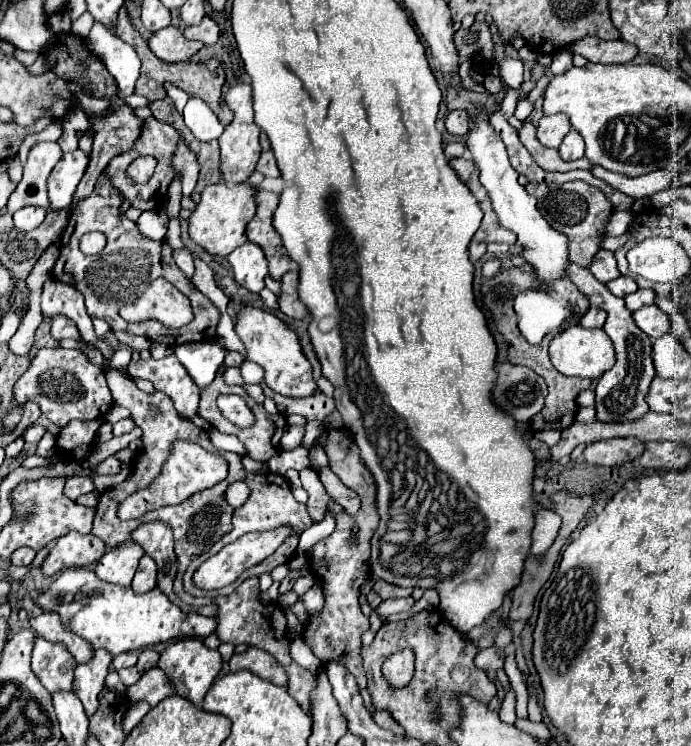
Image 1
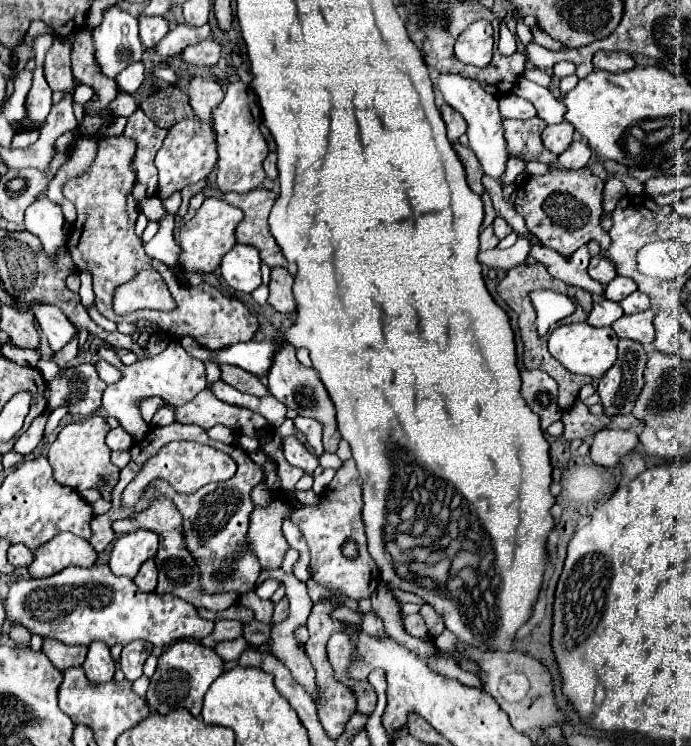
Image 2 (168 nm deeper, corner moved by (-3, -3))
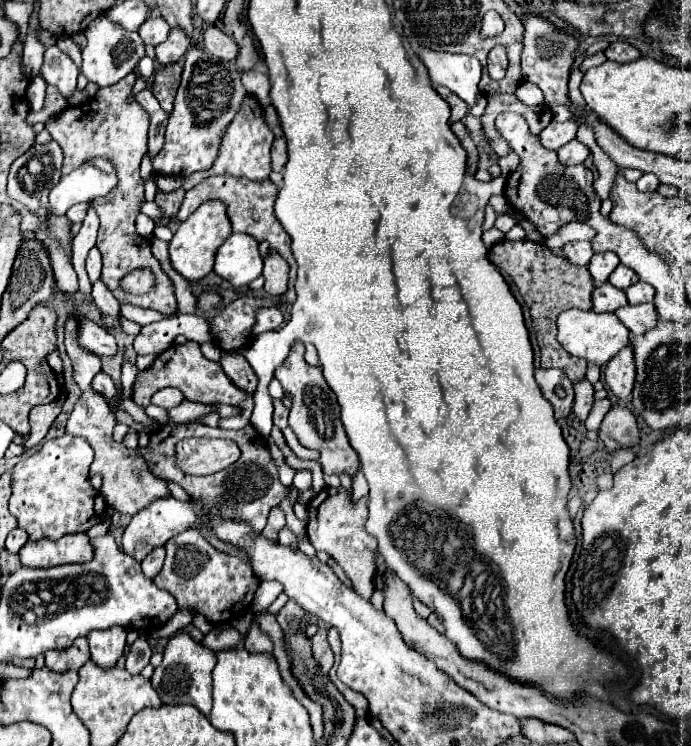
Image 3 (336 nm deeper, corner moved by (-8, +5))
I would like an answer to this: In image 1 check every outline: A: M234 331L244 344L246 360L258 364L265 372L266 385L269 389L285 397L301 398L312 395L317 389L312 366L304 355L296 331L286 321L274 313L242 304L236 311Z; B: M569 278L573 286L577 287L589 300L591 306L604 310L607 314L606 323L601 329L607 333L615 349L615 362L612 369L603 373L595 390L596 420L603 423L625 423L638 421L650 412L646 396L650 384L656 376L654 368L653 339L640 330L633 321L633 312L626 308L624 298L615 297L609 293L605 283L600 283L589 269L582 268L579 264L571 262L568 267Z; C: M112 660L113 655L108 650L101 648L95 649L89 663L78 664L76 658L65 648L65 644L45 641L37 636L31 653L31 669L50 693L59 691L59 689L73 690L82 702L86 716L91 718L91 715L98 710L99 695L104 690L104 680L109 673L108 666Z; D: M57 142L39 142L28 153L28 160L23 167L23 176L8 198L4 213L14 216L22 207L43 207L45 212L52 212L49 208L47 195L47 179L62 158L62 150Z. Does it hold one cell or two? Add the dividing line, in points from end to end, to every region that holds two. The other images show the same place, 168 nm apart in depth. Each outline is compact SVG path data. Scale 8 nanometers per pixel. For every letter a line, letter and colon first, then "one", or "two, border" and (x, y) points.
A: one
B: one
C: two, border (79, 664), (73, 670), (73, 689)
D: one

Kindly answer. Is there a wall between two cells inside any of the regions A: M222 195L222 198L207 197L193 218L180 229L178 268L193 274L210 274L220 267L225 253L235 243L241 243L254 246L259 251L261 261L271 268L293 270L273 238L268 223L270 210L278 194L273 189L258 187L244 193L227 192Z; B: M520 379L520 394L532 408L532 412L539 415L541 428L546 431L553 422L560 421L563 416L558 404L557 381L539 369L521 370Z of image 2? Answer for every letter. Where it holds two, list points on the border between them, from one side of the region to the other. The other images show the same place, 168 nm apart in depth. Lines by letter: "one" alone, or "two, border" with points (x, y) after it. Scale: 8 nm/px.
A: two, border (221, 199), (227, 200), (242, 212), (242, 218), (234, 228), (236, 242)
B: one

